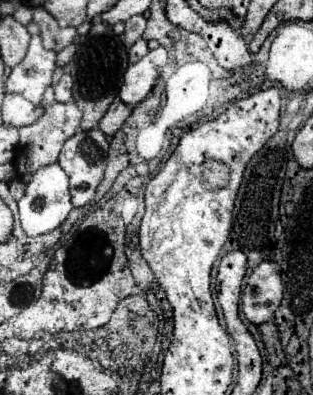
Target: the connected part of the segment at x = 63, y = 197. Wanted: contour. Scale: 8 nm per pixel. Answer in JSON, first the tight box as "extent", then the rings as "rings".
{"extent":[19,163,73,237],"rings":[[[59,163],[41,167],[33,179],[25,187],[25,195],[19,199],[19,219],[21,227],[29,237],[45,235],[53,229],[57,229],[73,209],[69,201],[69,177],[65,177],[65,171],[61,169]]]}

